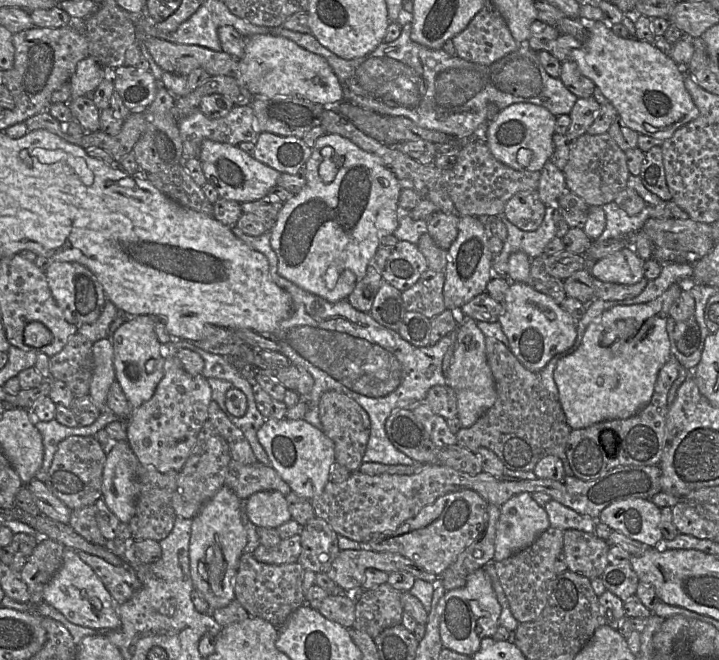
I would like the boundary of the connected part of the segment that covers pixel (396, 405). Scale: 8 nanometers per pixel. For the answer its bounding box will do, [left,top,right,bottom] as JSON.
[230,226,455,465]

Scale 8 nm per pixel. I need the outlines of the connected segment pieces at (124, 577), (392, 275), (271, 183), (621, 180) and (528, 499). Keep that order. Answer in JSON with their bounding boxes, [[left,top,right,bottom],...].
[[78,551,141,604],[372,240,428,292],[199,140,281,203],[563,134,629,206],[494,492,550,561]]

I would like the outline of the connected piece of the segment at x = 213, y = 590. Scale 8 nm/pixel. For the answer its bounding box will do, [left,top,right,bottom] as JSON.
[190,485,247,610]

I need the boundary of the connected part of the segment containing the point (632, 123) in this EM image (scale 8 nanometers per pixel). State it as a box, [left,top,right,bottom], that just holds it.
[571,20,699,140]

